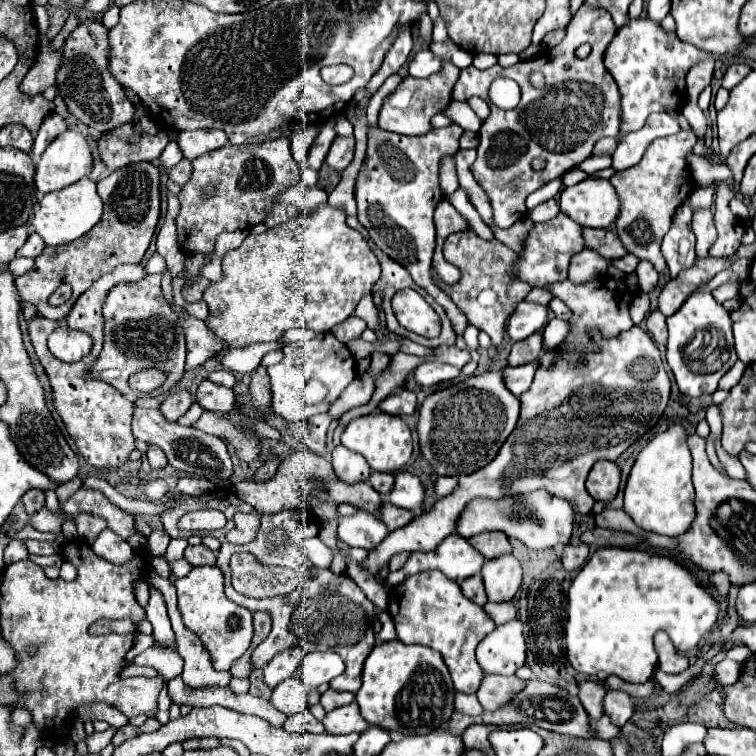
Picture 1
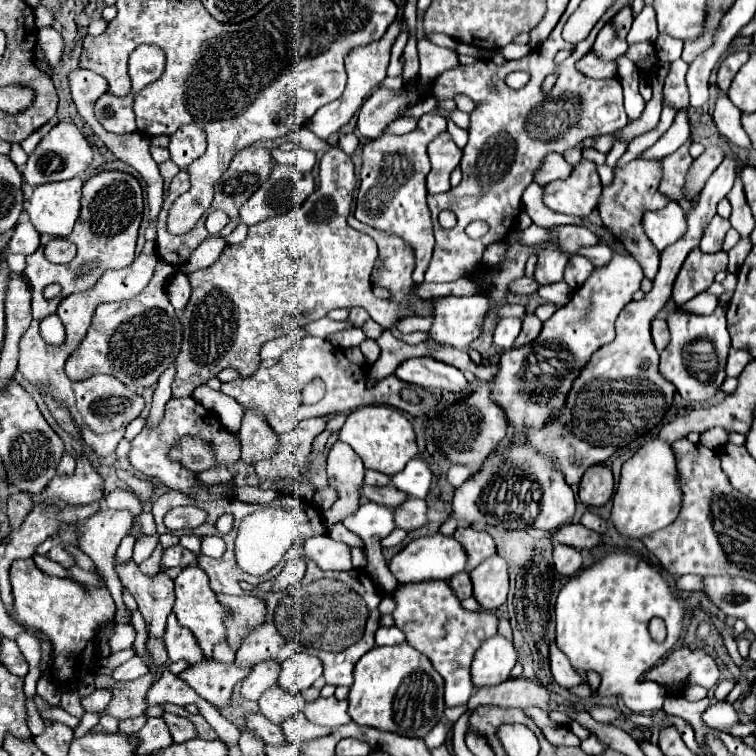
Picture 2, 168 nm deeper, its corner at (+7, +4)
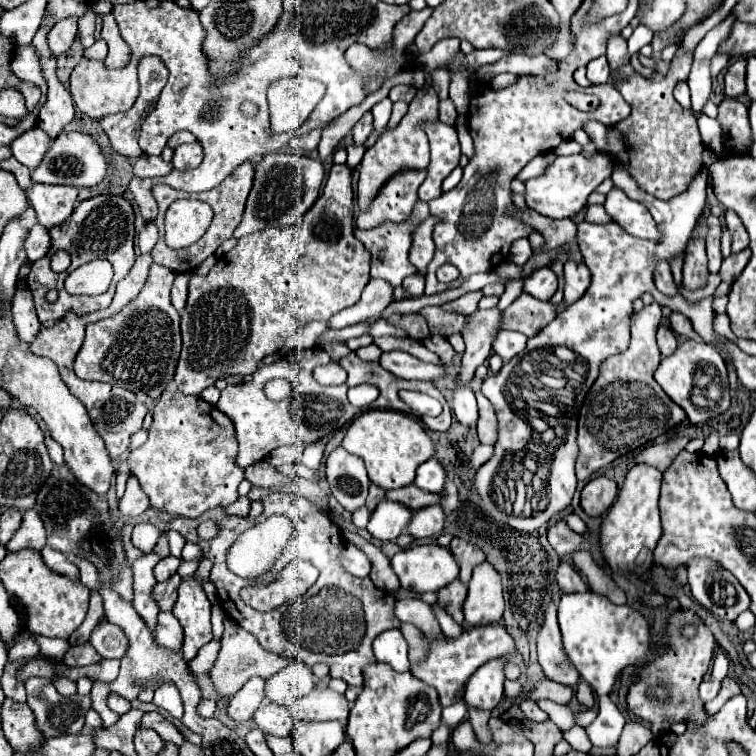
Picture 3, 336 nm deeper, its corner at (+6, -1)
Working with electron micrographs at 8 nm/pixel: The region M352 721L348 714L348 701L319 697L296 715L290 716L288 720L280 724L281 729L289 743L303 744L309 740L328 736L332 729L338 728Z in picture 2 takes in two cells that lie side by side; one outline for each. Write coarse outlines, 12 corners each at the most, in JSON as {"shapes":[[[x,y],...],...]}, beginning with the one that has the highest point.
{"shapes":[[[319,697],[305,704],[306,720],[330,729],[352,721],[348,701]],[[303,710],[280,725],[297,745],[332,731],[306,720]]]}

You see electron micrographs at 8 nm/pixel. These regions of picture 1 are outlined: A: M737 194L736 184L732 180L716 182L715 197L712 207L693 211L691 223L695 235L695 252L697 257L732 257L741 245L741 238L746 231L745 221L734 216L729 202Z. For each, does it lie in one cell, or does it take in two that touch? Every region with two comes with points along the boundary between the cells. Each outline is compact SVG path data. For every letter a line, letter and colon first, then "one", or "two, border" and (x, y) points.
A: two, border (712, 207), (712, 223), (715, 227), (716, 237), (708, 248), (707, 253), (709, 256)

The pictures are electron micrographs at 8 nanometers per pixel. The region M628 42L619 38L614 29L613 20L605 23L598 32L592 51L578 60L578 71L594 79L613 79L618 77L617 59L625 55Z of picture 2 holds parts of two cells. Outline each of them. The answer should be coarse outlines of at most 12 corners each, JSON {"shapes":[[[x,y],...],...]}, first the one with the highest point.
{"shapes":[[[613,20],[598,32],[592,51],[610,61],[625,55],[627,40],[618,37]],[[589,51],[578,71],[594,79],[618,77],[618,62]]]}

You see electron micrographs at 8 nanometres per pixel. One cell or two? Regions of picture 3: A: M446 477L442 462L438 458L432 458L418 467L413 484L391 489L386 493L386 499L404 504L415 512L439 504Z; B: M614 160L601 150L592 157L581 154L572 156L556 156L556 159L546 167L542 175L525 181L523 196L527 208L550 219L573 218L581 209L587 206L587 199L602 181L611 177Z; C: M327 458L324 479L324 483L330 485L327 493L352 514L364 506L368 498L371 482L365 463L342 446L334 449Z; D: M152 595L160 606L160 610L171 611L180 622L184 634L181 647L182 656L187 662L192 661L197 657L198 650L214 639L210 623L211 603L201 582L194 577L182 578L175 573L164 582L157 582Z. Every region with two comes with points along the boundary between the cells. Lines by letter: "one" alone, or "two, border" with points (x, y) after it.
A: two, border (412, 484), (429, 492), (440, 492)
B: one
C: one
D: two, border (183, 578), (176, 589), (176, 598), (172, 603), (171, 610)

